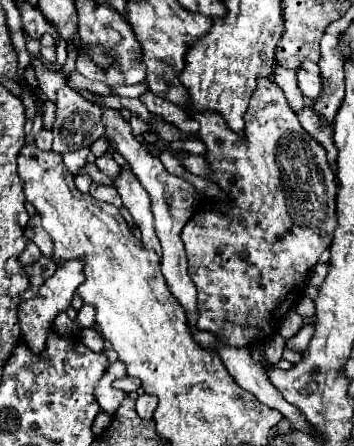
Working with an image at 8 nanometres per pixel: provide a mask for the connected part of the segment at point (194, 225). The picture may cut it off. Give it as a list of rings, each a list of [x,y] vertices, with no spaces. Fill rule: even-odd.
[[[261,79],[251,97],[245,123],[245,139],[231,129],[217,113],[197,113],[201,123],[199,139],[205,143],[209,161],[209,179],[221,187],[231,199],[217,201],[213,211],[195,211],[187,229],[181,233],[185,243],[189,277],[197,287],[199,319],[197,329],[217,335],[233,347],[247,347],[251,339],[265,339],[277,333],[279,319],[295,305],[305,291],[307,275],[317,263],[319,255],[331,245],[335,217],[337,181],[331,165],[327,163],[325,149],[305,133],[297,115],[289,109],[283,91],[271,81]],[[285,201],[293,201],[293,219]]]

